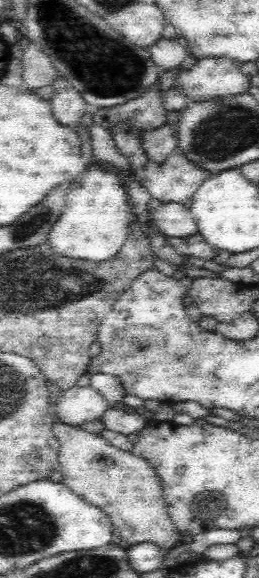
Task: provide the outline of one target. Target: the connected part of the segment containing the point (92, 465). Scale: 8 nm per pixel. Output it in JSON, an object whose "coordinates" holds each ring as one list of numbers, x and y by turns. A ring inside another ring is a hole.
{"coordinates":[[54,423,53,432,59,440,58,470,63,476,62,483,109,515,113,545,127,549,135,543,151,542,168,551,180,542,183,536,169,517,159,476,146,459,113,446,100,433,79,426]]}

